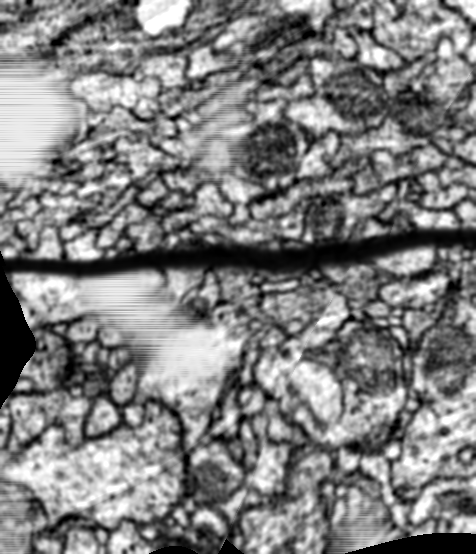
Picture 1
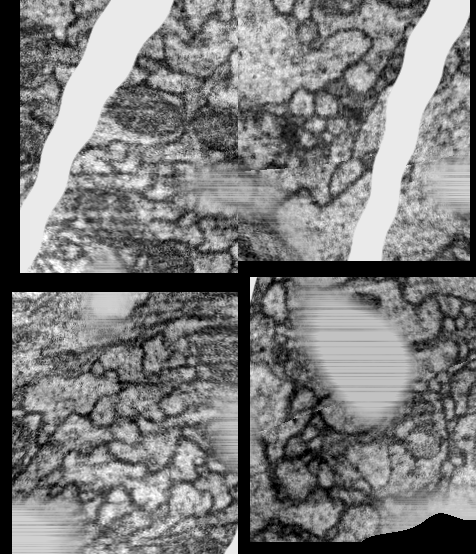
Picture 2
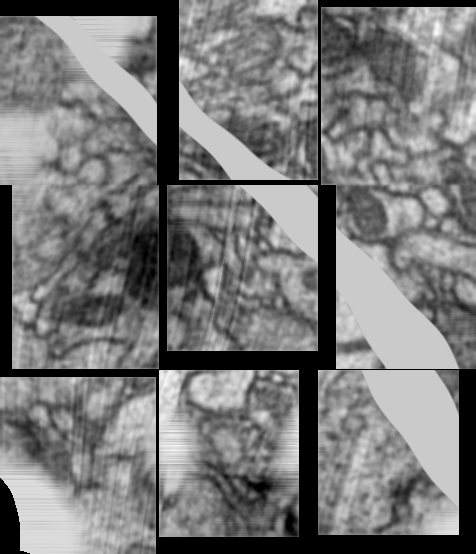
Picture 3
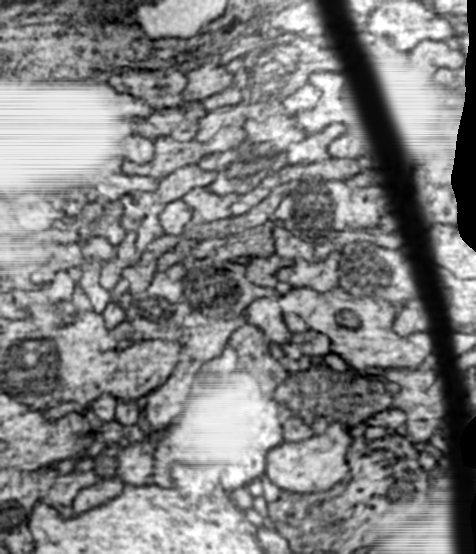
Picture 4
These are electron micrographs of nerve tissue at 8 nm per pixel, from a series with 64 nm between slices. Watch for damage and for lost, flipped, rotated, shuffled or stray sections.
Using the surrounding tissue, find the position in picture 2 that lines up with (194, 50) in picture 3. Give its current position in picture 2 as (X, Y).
(168, 336)

